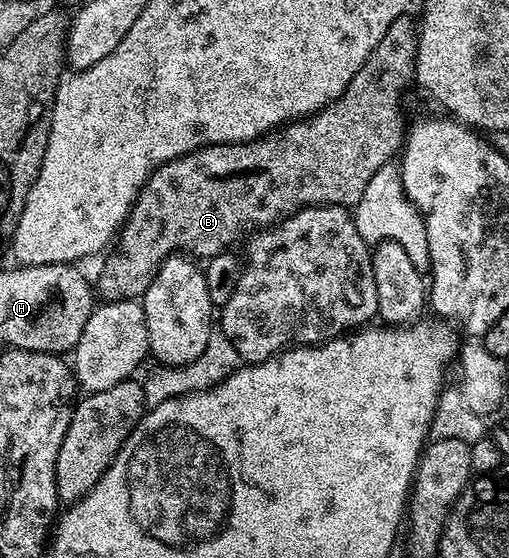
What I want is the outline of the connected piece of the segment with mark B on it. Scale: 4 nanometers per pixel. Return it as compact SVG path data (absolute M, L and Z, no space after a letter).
M408 16L399 18L386 28L386 36L378 40L378 48L370 52L366 64L354 72L354 80L350 80L344 91L317 114L287 122L279 130L269 130L264 137L255 138L252 142L203 146L201 150L184 154L158 167L140 189L128 219L120 228L114 246L116 254L109 253L103 259L105 262L100 266L100 275L94 278L94 290L99 301L142 299L167 258L177 252L187 252L196 260L223 254L239 236L244 222L249 222L252 228L271 228L304 206L356 207L370 178L384 164L393 161L404 144L406 121L400 111L400 97L404 89L414 82L418 37L413 19L412 22L410 19Z

